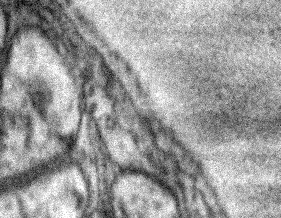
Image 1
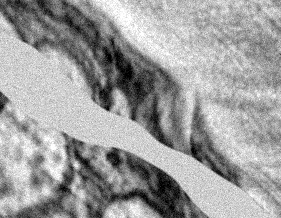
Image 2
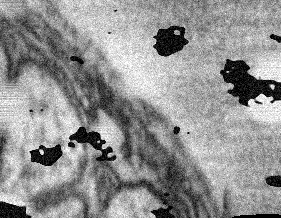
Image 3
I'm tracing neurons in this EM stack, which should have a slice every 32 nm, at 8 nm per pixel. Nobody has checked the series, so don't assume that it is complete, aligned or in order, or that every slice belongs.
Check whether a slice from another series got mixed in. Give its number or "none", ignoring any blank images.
none

